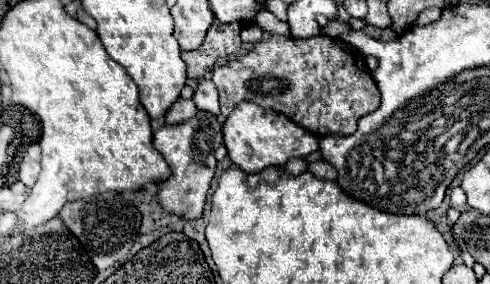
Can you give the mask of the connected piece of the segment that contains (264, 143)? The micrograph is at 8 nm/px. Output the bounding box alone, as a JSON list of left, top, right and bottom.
[224,102,318,174]

